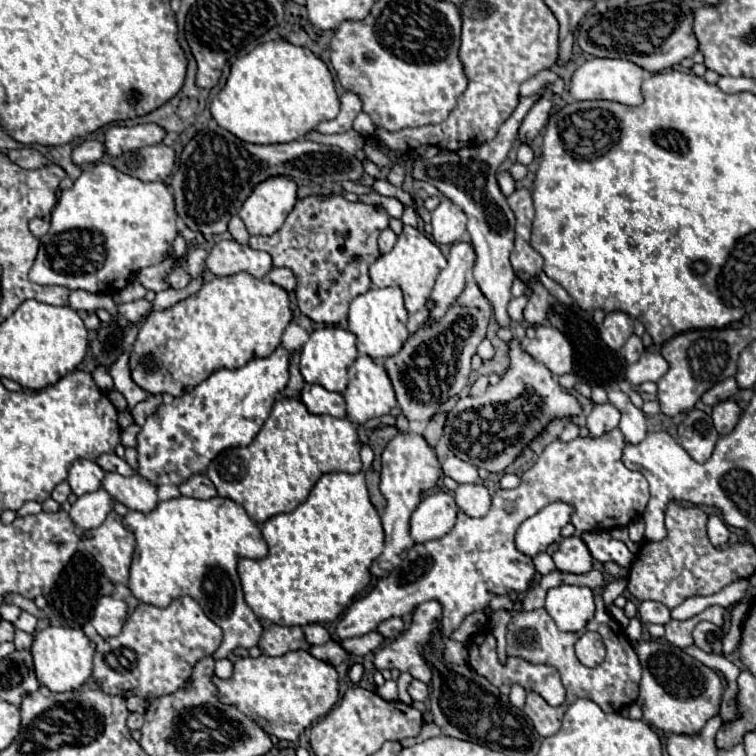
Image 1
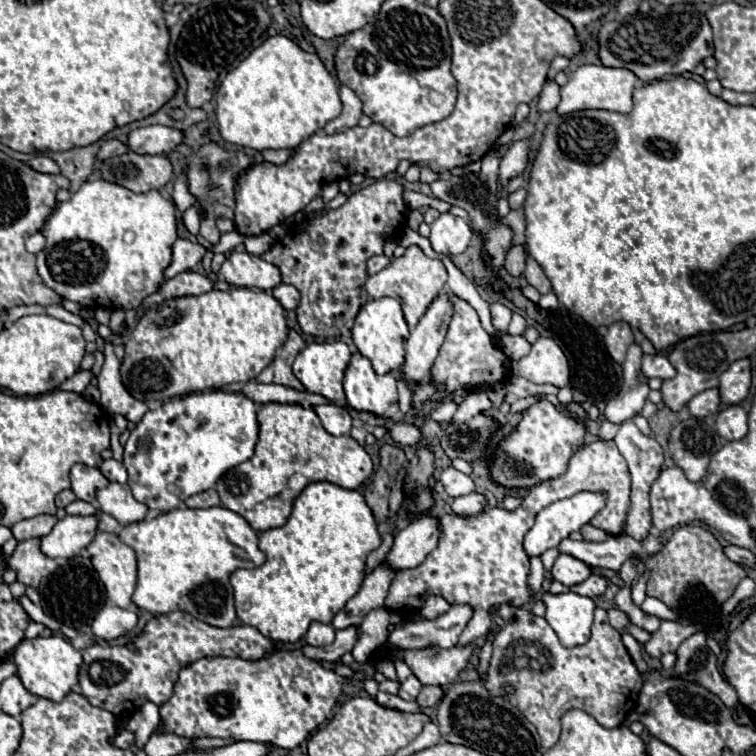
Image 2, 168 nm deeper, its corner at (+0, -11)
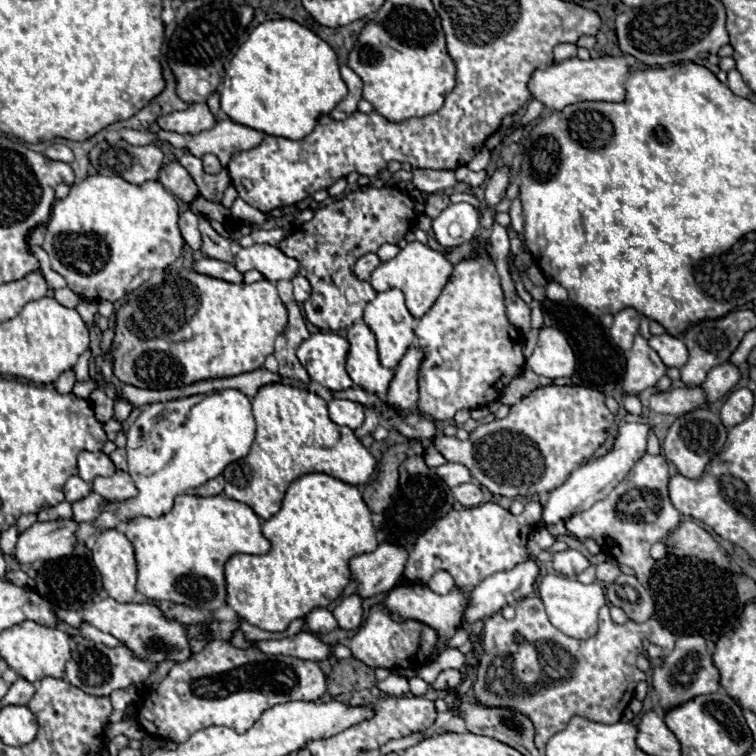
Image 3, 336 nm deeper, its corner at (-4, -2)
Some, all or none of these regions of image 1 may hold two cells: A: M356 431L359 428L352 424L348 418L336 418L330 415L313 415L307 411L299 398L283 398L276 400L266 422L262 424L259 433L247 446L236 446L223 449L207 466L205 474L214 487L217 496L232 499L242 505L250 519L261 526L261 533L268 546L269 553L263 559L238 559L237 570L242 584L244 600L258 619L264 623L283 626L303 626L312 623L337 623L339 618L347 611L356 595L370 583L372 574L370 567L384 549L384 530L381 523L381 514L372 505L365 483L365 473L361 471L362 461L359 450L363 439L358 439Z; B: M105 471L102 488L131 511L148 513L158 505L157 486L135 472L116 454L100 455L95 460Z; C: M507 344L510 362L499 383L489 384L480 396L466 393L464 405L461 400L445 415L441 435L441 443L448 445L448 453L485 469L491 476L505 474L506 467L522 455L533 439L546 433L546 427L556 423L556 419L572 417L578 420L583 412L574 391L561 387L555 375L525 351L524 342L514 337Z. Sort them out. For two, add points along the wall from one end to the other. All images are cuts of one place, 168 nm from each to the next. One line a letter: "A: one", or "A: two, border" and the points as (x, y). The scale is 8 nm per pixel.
A: two, border (361, 471), (326, 472), (316, 481), (301, 503), (289, 512), (270, 516), (260, 525)
B: two, border (134, 471), (131, 475), (110, 471), (105, 472)
C: one

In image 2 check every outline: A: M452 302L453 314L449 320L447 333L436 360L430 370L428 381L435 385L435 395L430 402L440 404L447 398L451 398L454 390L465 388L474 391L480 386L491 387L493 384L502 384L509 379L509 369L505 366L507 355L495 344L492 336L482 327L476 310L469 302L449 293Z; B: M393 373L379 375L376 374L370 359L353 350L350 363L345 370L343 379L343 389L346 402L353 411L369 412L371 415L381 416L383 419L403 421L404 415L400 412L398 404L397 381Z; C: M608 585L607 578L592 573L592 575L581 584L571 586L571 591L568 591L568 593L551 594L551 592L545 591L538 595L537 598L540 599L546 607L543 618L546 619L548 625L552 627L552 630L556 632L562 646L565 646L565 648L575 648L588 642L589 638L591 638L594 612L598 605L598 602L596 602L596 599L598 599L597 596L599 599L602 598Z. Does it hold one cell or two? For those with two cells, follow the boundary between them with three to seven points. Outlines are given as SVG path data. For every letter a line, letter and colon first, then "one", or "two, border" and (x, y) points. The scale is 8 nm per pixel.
A: one
B: one
C: two, border (570, 591), (587, 595), (595, 600)

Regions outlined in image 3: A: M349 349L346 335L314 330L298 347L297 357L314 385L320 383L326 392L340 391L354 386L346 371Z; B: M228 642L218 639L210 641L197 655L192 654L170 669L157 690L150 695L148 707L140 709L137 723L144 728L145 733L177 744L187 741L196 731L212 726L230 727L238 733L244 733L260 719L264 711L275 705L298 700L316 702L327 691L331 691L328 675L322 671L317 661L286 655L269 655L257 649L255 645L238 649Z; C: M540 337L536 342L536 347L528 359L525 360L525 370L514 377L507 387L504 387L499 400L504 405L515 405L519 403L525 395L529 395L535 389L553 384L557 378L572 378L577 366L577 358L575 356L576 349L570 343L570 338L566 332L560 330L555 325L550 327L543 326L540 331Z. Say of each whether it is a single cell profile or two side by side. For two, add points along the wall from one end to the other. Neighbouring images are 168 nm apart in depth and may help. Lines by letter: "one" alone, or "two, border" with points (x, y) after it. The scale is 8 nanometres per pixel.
A: one
B: one
C: two, border (525, 370), (532, 370), (537, 374), (549, 377), (553, 381)

